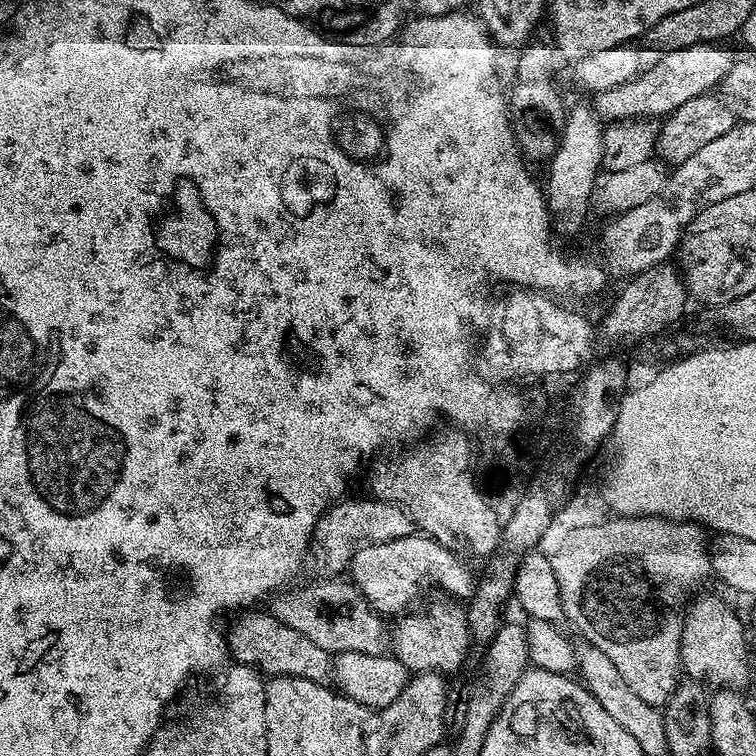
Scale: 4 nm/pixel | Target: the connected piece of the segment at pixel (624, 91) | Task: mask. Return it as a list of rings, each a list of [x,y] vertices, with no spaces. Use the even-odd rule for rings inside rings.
[[[717,42],[661,52],[649,68],[647,65],[632,80],[605,92],[595,93],[595,111],[604,122],[669,116],[674,110],[678,110],[678,106],[682,106],[682,102],[709,95],[724,80],[734,63],[734,56],[724,47],[723,43]]]

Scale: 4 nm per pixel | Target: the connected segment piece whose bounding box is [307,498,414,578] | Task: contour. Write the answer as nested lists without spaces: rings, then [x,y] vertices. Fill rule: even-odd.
[[[341,498],[325,511],[324,515],[316,521],[316,528],[312,531],[312,543],[308,546],[307,555],[312,560],[312,568],[324,578],[336,578],[347,573],[350,568],[350,547],[348,540],[360,540],[356,542],[379,542],[381,540],[397,540],[403,536],[411,536],[414,532],[414,520],[411,515],[399,503],[390,500],[348,500]]]

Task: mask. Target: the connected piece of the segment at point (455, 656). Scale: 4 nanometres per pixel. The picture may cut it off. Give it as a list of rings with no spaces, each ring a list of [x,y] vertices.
[[[452,598],[436,600],[425,612],[412,612],[401,615],[396,629],[391,629],[391,651],[413,673],[439,670],[441,673],[456,672],[464,664],[468,652],[468,613],[463,603]]]

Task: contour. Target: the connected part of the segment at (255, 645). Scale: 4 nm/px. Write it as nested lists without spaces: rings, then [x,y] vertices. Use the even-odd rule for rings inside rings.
[[[244,610],[235,617],[236,621],[232,624],[232,629],[227,629],[226,643],[229,653],[235,654],[237,657],[247,658],[254,662],[255,667],[261,673],[267,674],[269,677],[274,676],[302,676],[310,678],[319,684],[325,683],[330,676],[330,653],[312,642],[310,638],[306,638],[306,634],[300,634],[298,630],[294,630],[290,626],[286,626],[278,618],[268,615],[267,611],[252,612],[256,610]]]

